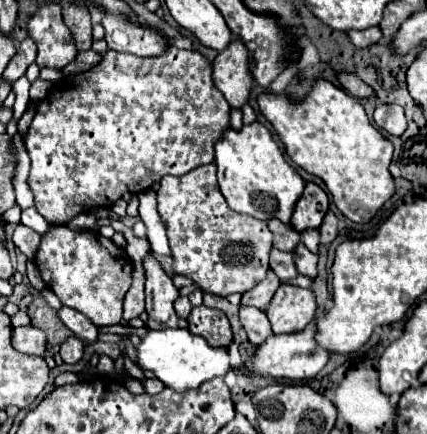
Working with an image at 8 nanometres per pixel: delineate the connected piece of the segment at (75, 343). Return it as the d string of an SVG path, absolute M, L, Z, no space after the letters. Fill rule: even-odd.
M71 335L63 345L61 345L61 359L65 361L65 363L77 363L81 357L83 357L83 343L75 337L75 335Z

